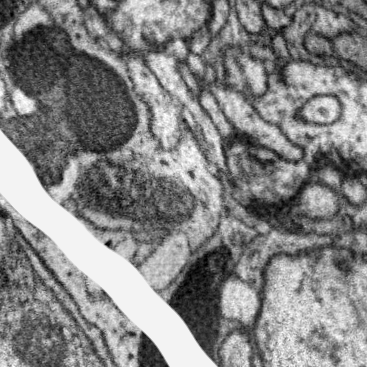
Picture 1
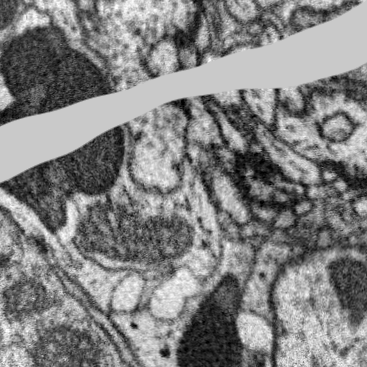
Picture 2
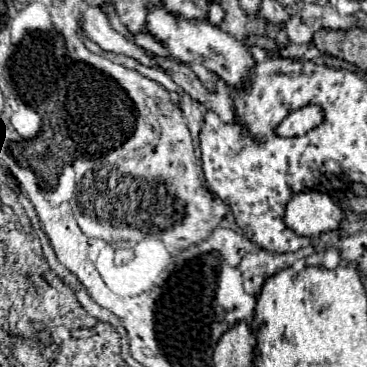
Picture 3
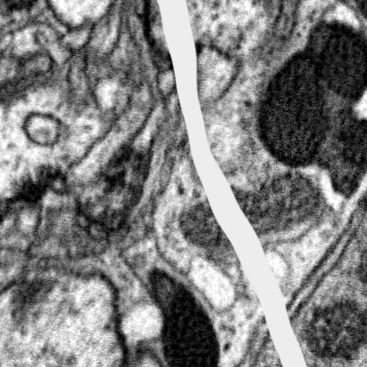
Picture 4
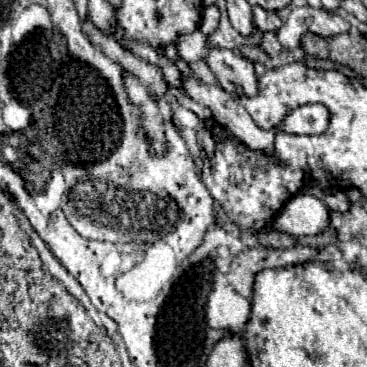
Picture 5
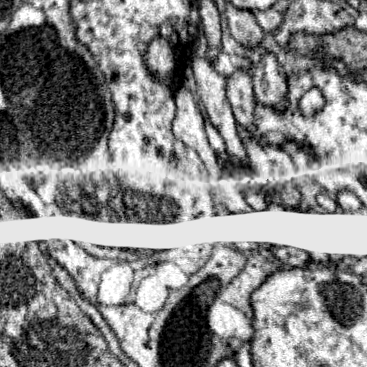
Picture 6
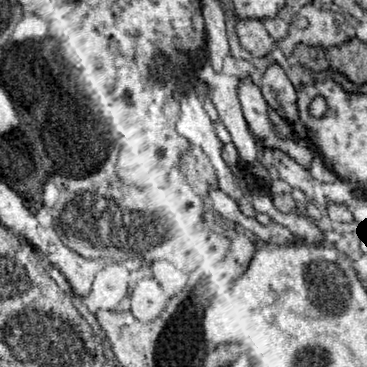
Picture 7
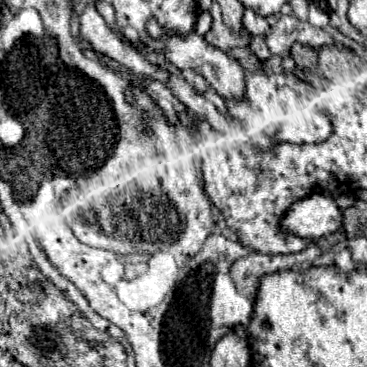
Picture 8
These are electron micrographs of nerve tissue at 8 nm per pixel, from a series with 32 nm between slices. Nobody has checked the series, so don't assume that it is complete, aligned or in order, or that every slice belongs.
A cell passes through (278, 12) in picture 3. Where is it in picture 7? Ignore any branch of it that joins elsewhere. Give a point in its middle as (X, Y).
(277, 28)

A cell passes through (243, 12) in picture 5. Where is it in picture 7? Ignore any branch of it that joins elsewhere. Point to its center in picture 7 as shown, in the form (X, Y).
(252, 34)

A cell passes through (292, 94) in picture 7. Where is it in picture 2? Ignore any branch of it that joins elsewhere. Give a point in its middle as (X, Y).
(292, 97)

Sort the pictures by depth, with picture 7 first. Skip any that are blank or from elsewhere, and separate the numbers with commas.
7, 6, 2, 4, 1, 5, 8, 3

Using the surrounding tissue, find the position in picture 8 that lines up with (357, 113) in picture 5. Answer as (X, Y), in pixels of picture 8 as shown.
(361, 123)

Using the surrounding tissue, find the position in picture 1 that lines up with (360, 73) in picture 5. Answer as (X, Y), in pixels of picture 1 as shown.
(366, 68)

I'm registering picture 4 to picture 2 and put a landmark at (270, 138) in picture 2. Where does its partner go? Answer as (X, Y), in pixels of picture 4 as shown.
(107, 141)

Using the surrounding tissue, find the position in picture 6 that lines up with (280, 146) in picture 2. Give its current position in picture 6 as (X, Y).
(254, 140)

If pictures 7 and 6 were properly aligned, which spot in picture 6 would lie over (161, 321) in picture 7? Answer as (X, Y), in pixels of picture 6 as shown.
(165, 316)

